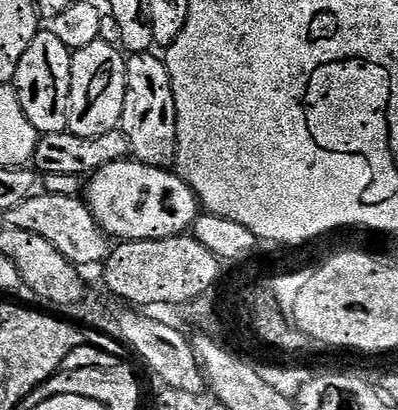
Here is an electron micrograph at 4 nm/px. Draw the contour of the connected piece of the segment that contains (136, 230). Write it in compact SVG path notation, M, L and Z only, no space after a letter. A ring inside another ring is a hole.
M136 160L112 162L88 175L83 186L83 201L110 239L125 242L151 243L158 242L161 238L184 235L199 213L197 194L185 183L180 173L169 168L160 170Z

